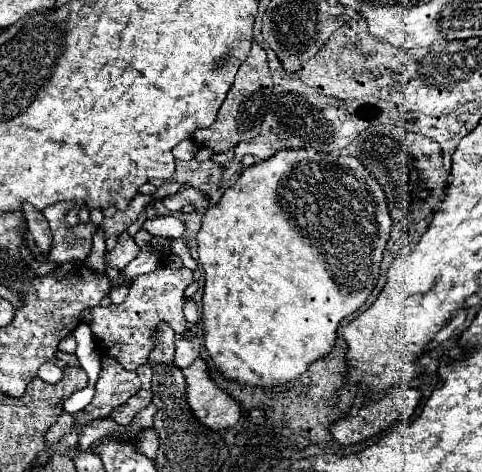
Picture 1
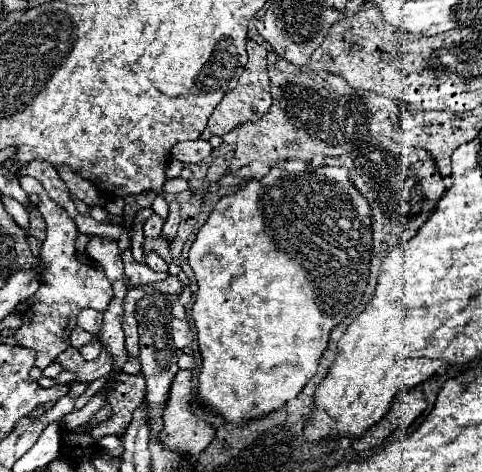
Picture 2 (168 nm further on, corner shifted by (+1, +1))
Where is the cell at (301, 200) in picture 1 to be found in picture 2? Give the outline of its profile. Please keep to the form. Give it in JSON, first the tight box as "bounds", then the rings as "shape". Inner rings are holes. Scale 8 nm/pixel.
{"bounds":[188,161,372,425],"shape":[[[286,161],[284,169],[272,167],[270,173],[260,181],[248,181],[246,187],[242,187],[234,195],[222,197],[214,211],[210,213],[208,221],[200,227],[196,241],[190,247],[188,263],[196,275],[198,291],[196,299],[192,303],[192,317],[198,331],[198,351],[202,357],[202,369],[198,375],[198,405],[202,405],[206,411],[224,417],[232,425],[244,425],[250,419],[266,417],[274,411],[278,411],[282,405],[286,405],[290,399],[294,399],[306,385],[308,379],[316,375],[318,361],[328,347],[330,331],[352,313],[356,305],[360,305],[364,287],[368,283],[368,261],[372,253],[372,217],[370,217],[370,205],[366,199],[354,189],[354,185],[348,179],[346,167],[310,167],[304,161]]]}

